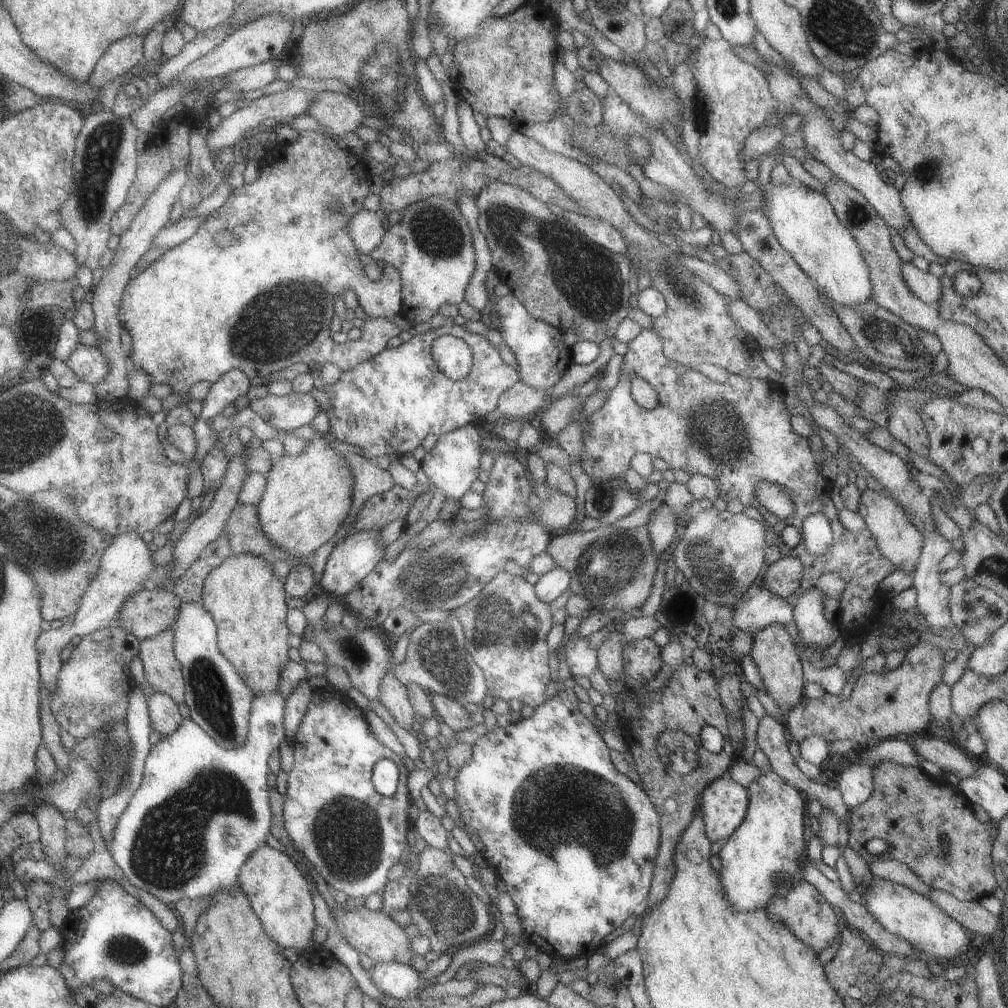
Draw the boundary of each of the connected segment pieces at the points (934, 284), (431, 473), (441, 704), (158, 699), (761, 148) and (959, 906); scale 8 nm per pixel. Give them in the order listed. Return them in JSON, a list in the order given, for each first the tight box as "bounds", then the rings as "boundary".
[{"bounds":[899,262,941,309],"boundary":[[[901,262],[899,268],[901,268],[901,278],[907,289],[911,290],[911,294],[915,294],[921,302],[936,309],[939,304],[939,294],[941,294],[939,278],[927,271],[918,270],[909,262]]]},{"bounds":[420,424,484,502],"boundary":[[[465,424],[449,434],[439,436],[435,446],[427,450],[420,460],[420,468],[427,479],[443,494],[445,500],[459,502],[461,496],[471,490],[471,484],[478,478],[480,472],[479,459],[482,455],[480,447],[484,435],[482,425]]]},{"bounds":[426,692,474,733],"boundary":[[[435,692],[426,693],[434,711],[434,717],[445,723],[453,733],[465,728],[471,728],[474,725],[469,718],[469,714],[455,700],[435,694]]]},{"bounds":[148,692,181,737],"boundary":[[[153,692],[148,697],[148,716],[152,731],[160,737],[175,732],[175,728],[181,723],[177,704],[163,692]]]},{"bounds":[738,122,784,165],"boundary":[[[771,122],[767,126],[755,128],[749,132],[748,138],[744,141],[741,152],[738,153],[738,158],[745,165],[747,160],[761,157],[761,154],[770,152],[780,140],[784,137],[781,124]]]},{"bounds":[927,889,1002,935],"boundary":[[[932,889],[927,896],[930,904],[935,904],[939,910],[947,914],[955,922],[959,922],[967,933],[991,935],[1002,919],[987,912],[977,901],[959,901],[951,894]]]}]

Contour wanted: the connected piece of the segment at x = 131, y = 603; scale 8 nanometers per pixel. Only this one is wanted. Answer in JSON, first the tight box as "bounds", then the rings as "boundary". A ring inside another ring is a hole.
{"bounds":[118,588,180,639],"boundary":[[[145,588],[122,604],[118,626],[135,638],[147,639],[174,627],[180,601],[171,591]]]}

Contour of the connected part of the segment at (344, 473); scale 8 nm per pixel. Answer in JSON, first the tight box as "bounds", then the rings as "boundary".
{"bounds":[257,435,353,558],"boundary":[[[317,435],[307,440],[297,456],[277,458],[265,476],[266,486],[257,510],[259,528],[269,542],[291,558],[309,556],[345,521],[352,501],[353,476],[345,458],[332,449],[325,438]]]}

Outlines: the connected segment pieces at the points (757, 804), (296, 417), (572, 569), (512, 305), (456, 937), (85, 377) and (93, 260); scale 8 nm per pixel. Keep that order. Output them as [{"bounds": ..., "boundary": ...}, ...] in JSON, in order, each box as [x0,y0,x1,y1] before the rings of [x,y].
[{"bounds":[717,770,804,910],"boundary":[[[771,770],[751,780],[747,811],[743,822],[725,840],[717,852],[720,861],[719,882],[725,900],[735,910],[766,908],[775,896],[785,896],[795,882],[802,880],[799,866],[804,858],[803,801],[797,788],[790,786]]]},{"bounds":[248,393,320,430],"boundary":[[[293,393],[285,396],[266,395],[251,399],[248,409],[255,412],[266,424],[275,429],[295,430],[304,425],[310,425],[315,414],[320,411],[309,393]]]},{"bounds":[544,524,658,615],"boundary":[[[645,524],[630,530],[601,525],[593,531],[577,533],[566,530],[560,533],[553,533],[544,551],[553,558],[558,567],[561,567],[570,575],[569,590],[571,590],[572,594],[583,596],[591,604],[592,612],[597,608],[602,608],[606,612],[613,610],[613,608],[619,608],[624,615],[628,612],[639,610],[651,592],[653,575],[658,561],[657,555],[652,550],[652,543]]]},{"bounds":[495,293,572,388],"boundary":[[[511,293],[497,299],[495,312],[501,320],[498,331],[502,342],[515,356],[521,381],[531,388],[549,388],[555,385],[572,363],[570,348],[563,343],[562,332],[549,326],[547,322],[531,318],[523,304]]]},{"bounds":[405,847,494,955],"boundary":[[[426,847],[417,858],[419,866],[409,884],[405,910],[411,918],[411,925],[417,928],[418,936],[429,942],[429,950],[437,955],[451,951],[458,953],[463,945],[487,939],[494,911],[469,890],[466,878],[457,870],[450,855],[440,849]]]},{"bounds":[64,344,109,385],"boundary":[[[77,344],[64,364],[71,368],[78,381],[91,385],[99,384],[103,378],[109,376],[107,358],[93,346]]]},{"bounds":[55,107,138,271],"boundary":[[[98,107],[84,118],[77,134],[71,162],[73,188],[61,204],[55,224],[71,234],[75,244],[72,251],[77,264],[90,271],[99,267],[99,257],[106,250],[108,238],[111,236],[111,216],[126,202],[127,190],[135,180],[135,162],[138,161],[138,152],[135,150],[137,134],[129,117],[117,117]]]}]

